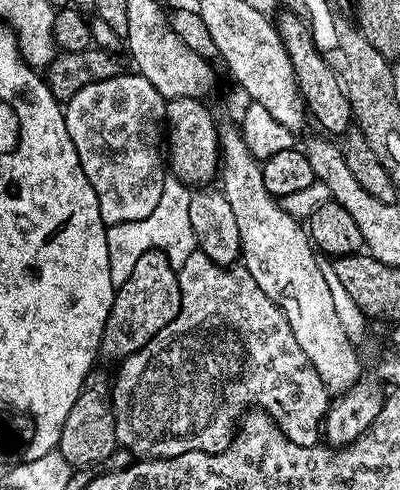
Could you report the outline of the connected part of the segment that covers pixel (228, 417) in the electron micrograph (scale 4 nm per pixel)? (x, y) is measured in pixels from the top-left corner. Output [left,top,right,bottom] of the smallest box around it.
[112,251,332,459]

